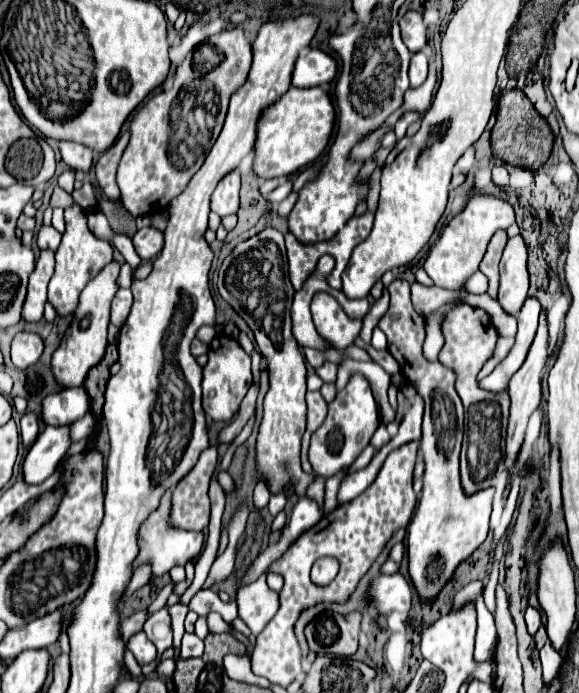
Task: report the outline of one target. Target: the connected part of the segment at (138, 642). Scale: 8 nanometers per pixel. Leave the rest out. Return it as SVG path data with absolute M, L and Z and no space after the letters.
M145 632L133 634L133 636L129 638L129 642L127 642L127 648L131 650L131 654L133 654L135 660L139 662L139 666L149 664L149 662L155 658L155 654L157 654L153 642L145 636Z

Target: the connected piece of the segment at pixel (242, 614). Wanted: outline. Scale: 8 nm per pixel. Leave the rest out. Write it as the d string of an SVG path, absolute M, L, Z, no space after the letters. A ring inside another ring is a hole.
M265 574L239 590L237 606L239 618L243 618L251 628L251 634L257 636L277 612L277 592L265 584Z

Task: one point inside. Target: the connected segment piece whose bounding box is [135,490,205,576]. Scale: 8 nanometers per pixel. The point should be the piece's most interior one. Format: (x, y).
(164, 547)

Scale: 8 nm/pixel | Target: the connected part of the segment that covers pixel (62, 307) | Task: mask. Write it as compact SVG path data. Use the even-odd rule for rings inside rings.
M69 206L65 208L65 232L63 240L55 252L55 274L49 282L49 302L55 306L59 316L73 314L79 302L81 290L87 286L89 280L93 280L107 264L113 260L113 248L107 240L97 238L89 226L87 226L87 214L81 206Z

